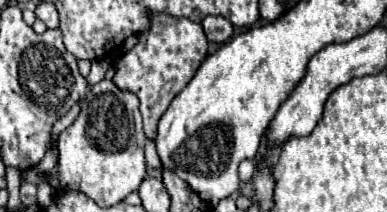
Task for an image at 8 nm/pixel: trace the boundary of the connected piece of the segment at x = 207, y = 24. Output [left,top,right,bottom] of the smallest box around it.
[202,16,234,44]

